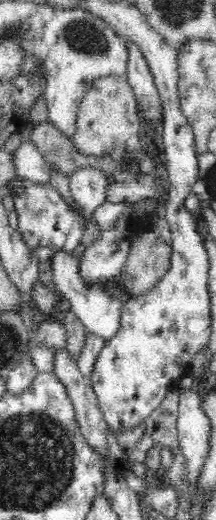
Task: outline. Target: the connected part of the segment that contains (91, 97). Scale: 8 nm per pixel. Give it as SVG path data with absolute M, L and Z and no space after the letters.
M101 75L93 81L91 89L83 95L76 117L75 131L71 135L75 154L103 158L116 153L139 131L137 99L128 82L128 75Z

